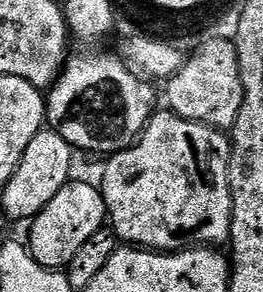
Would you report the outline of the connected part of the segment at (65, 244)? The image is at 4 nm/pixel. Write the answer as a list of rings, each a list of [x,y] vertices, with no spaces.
[[[72,179],[68,181],[49,203],[30,222],[31,241],[29,248],[33,259],[41,263],[41,267],[56,271],[66,270],[69,259],[77,255],[77,251],[97,231],[104,228],[108,220],[107,204],[103,198],[103,190],[98,184],[90,185],[87,181]]]

